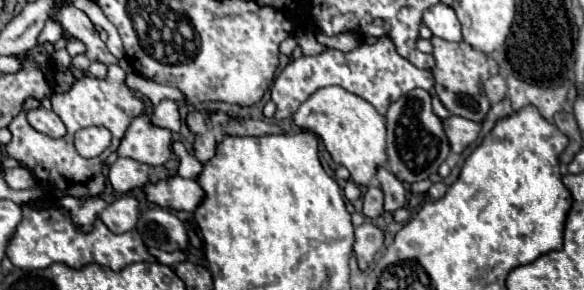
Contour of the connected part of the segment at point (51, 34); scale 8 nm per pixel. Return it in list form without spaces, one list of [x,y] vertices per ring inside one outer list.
[[[46,21],[46,25],[44,25],[42,33],[38,35],[38,45],[54,43],[54,41],[58,41],[58,39],[60,39],[60,35],[62,35],[62,27],[60,27],[60,23],[52,25],[52,21]]]

